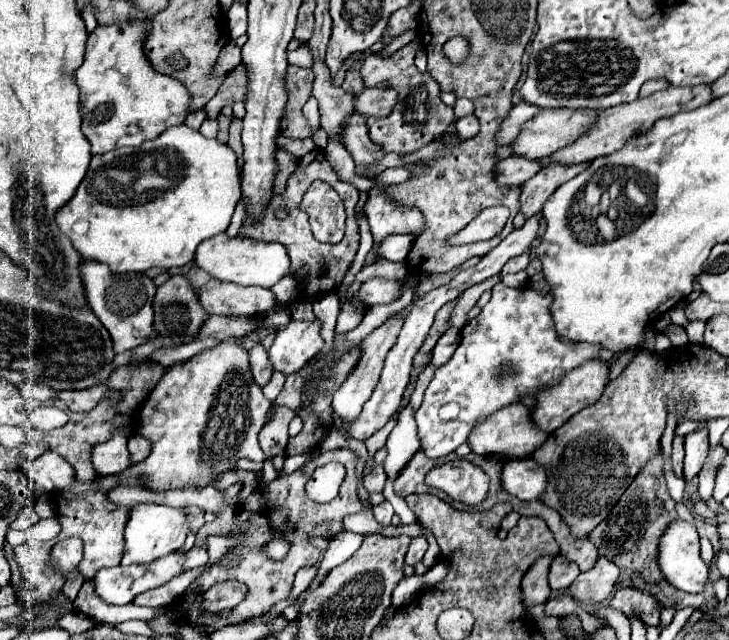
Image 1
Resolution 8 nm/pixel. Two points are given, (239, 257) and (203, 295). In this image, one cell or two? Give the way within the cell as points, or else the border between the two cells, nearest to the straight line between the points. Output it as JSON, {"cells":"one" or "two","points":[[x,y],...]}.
{"cells":"two","points":[[210,278],[219,279],[220,281],[230,283],[237,283],[238,285],[258,286],[261,288],[271,289]]}

